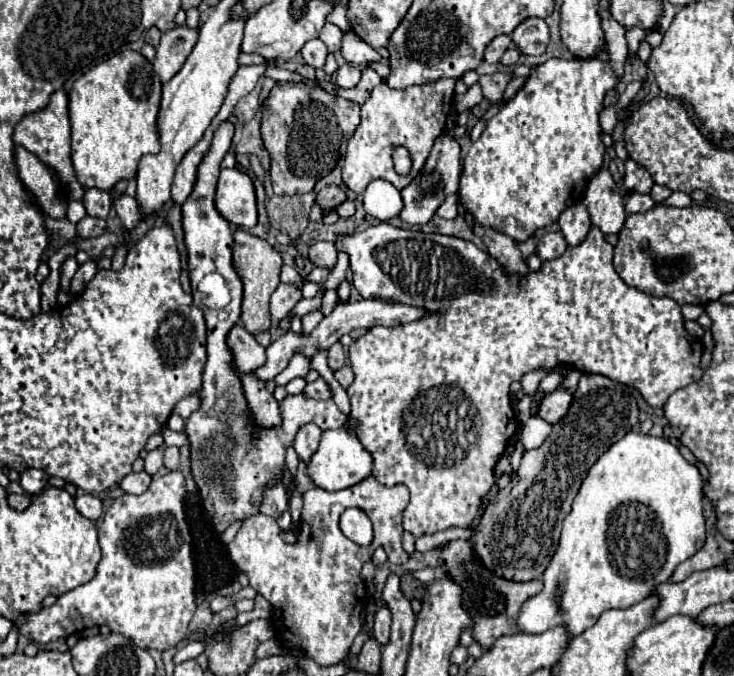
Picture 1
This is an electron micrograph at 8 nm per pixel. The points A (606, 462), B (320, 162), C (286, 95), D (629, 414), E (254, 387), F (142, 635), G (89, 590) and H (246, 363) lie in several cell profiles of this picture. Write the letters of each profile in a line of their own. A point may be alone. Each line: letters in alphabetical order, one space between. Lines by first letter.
A
B C
D
E
F G
H

